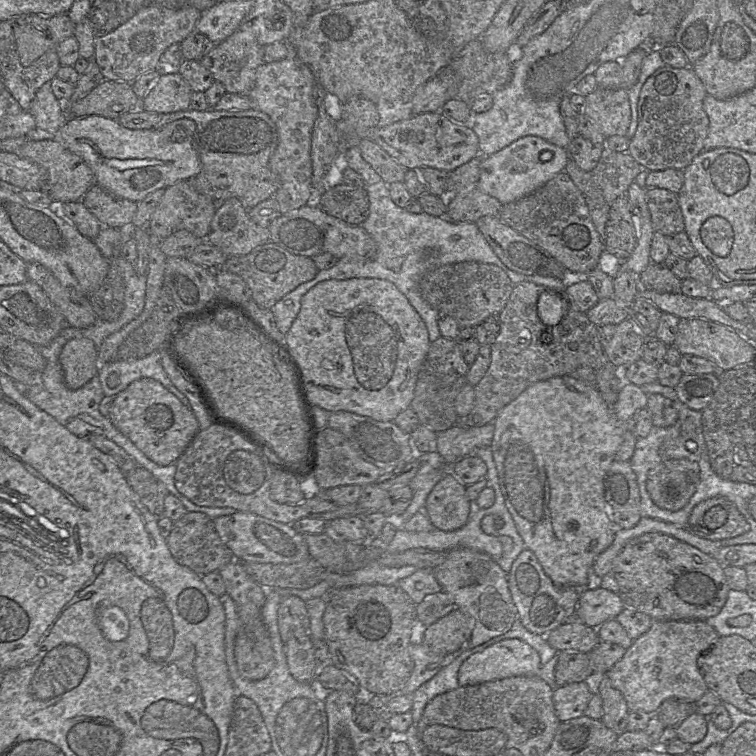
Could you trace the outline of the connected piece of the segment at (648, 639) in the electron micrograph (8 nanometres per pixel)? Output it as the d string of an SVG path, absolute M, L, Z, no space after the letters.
M655 620L644 634L632 641L606 675L622 694L629 711L653 715L667 699L695 703L708 691L698 669L698 657L718 637L716 630L705 620Z

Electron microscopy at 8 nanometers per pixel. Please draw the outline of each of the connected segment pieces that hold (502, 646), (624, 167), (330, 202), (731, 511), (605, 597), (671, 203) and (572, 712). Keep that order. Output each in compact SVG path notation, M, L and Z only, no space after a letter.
M516 638L504 639L467 658L459 668L458 683L467 686L514 676L537 676L541 666L539 654L530 645Z
M604 148L597 165L589 171L581 170L573 159L568 159L563 171L566 172L574 185L582 193L593 225L603 243L605 241L605 228L611 205L618 197L627 192L630 185L635 182L636 177L642 170L644 170L643 167L628 152L617 152L608 148Z
M345 183L326 190L318 206L328 215L350 225L361 225L369 214L369 199L365 189Z
M716 496L696 504L684 528L704 539L723 540L745 533L748 523L732 502Z
M590 585L581 590L575 619L597 629L624 609L618 593Z
M657 187L644 189L655 232L670 236L684 231L684 219L677 193Z
M592 682L556 686L552 699L557 718L564 722L582 716L594 692Z

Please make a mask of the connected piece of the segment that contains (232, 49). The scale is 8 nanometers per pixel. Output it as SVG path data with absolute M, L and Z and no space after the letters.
M237 29L232 35L205 54L199 62L212 74L213 79L223 84L226 92L248 96L256 81L256 71L263 63L265 46L261 46L250 32Z

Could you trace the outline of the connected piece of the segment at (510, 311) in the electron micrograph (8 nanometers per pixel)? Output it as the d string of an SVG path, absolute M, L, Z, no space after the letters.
M527 281L513 286L506 305L496 316L500 329L495 341L490 345L489 368L474 386L473 409L468 415L458 418L462 428L493 422L504 406L536 382L569 376L582 366L598 370L610 363L599 341L598 326L590 322L585 313L574 310L565 293L562 292L563 314L559 322L546 325L540 320L537 302L544 290L552 289Z

